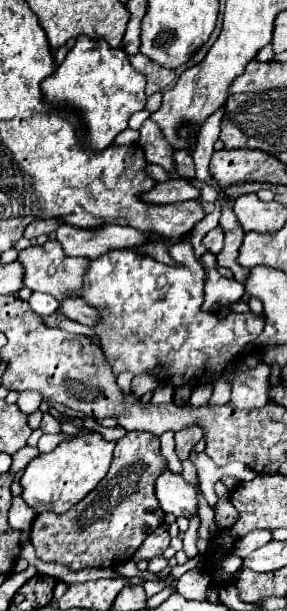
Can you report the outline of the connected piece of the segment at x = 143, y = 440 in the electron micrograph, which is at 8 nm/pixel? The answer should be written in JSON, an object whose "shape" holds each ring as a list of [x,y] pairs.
{"shape":[[[127,432],[117,440],[113,464],[107,476],[95,486],[87,500],[79,502],[63,516],[43,512],[31,528],[31,544],[43,562],[61,562],[69,570],[81,568],[117,568],[133,558],[141,542],[165,520],[155,500],[155,476],[167,468],[159,438],[149,432]]]}

